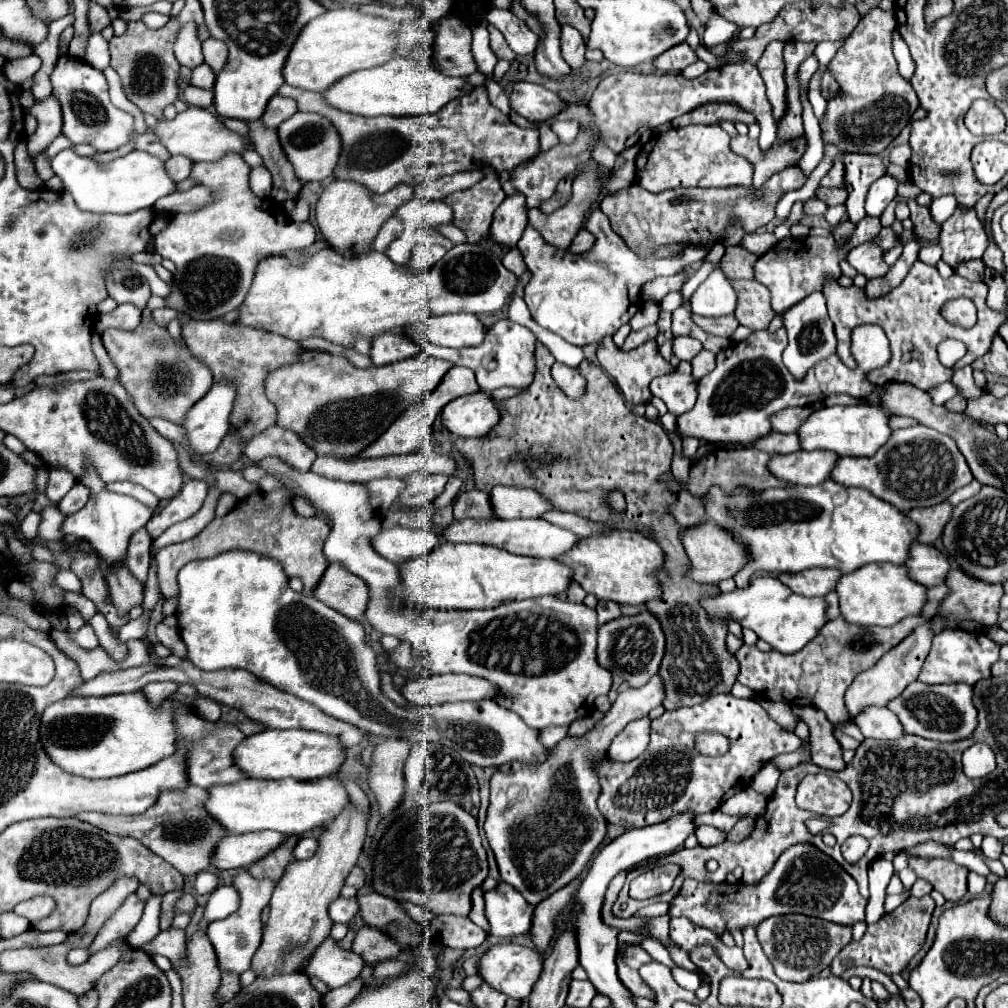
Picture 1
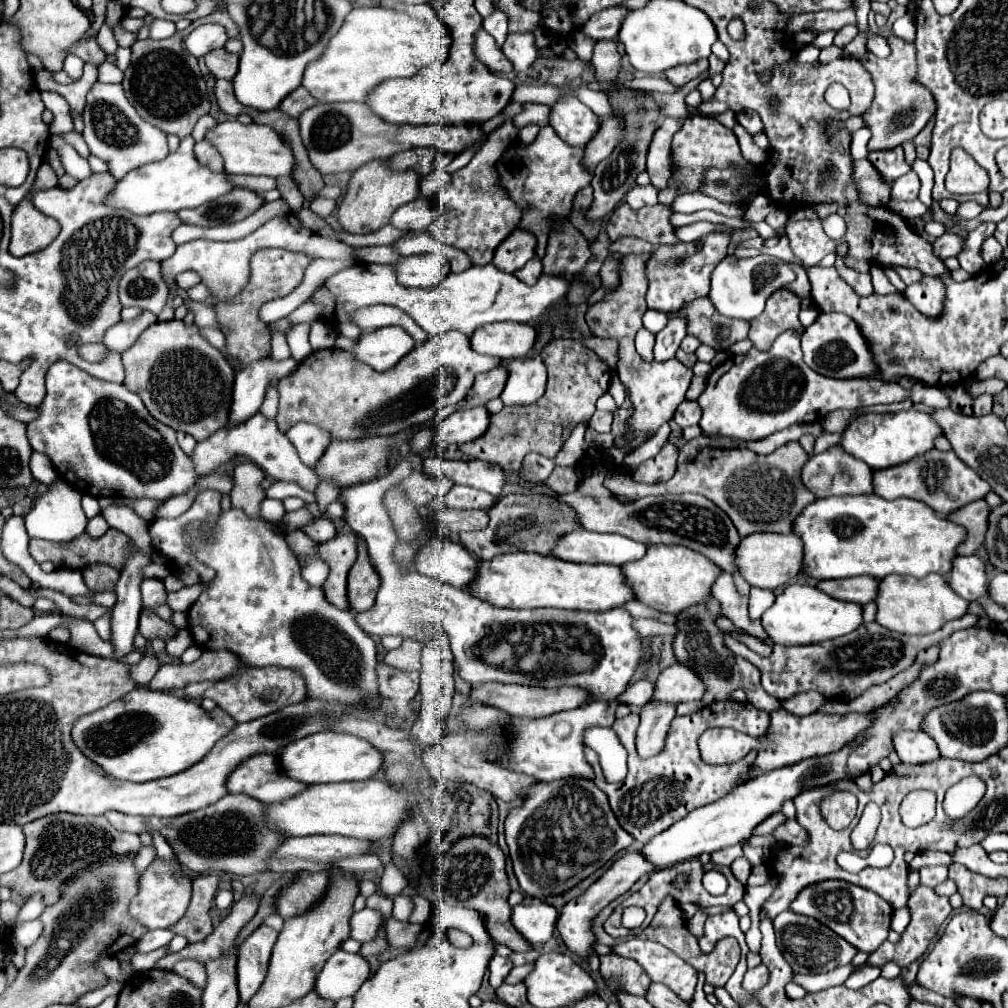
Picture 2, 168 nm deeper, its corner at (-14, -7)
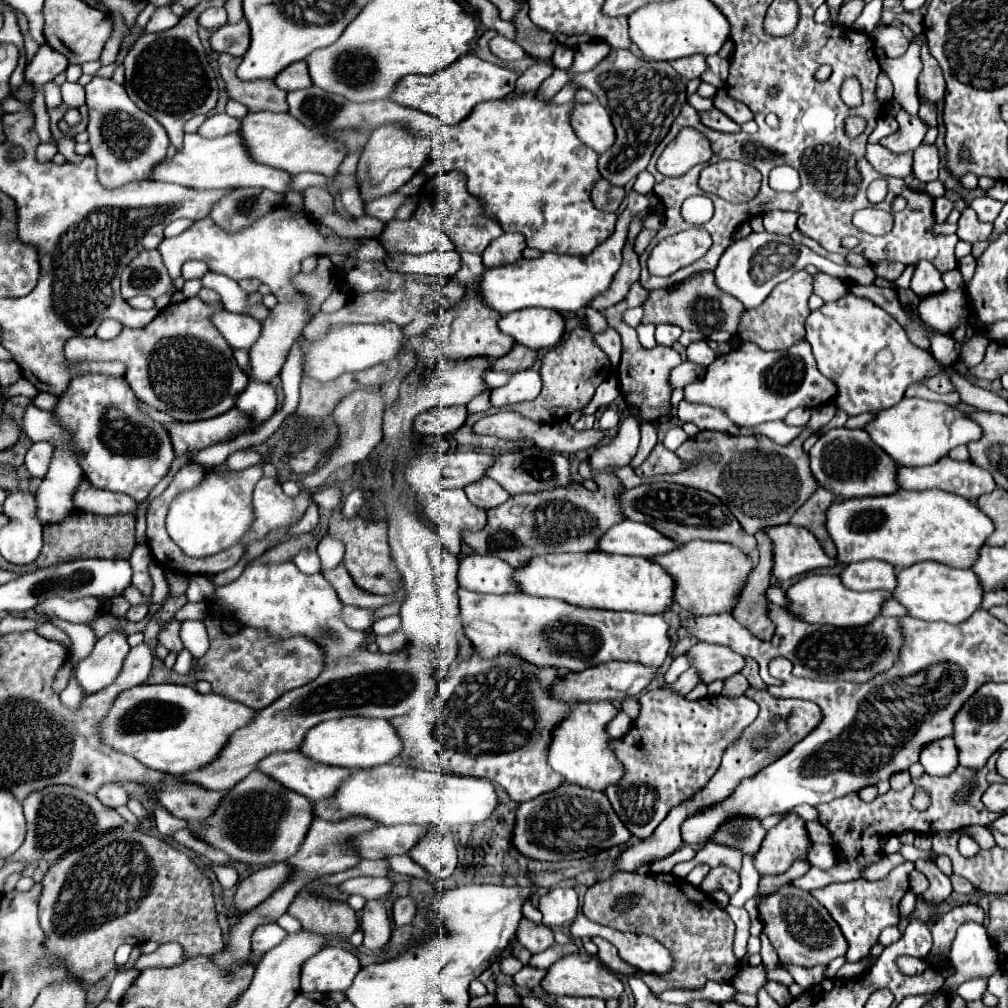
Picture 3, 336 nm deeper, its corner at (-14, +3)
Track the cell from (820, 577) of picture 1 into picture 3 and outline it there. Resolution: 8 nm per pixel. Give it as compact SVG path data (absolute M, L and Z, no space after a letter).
M864 560L864 562L848 564L842 570L840 578L846 588L856 592L866 592L866 590L892 592L898 584L896 568L884 560Z

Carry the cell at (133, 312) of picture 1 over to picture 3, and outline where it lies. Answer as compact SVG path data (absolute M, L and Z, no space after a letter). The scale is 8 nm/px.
M104 320L104 322L98 326L96 336L98 336L100 340L110 340L110 338L116 338L120 330L122 330L122 324L118 324L116 320Z

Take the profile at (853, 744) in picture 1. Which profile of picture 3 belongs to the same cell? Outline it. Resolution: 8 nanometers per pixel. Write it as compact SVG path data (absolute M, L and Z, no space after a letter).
M898 772L898 774L894 774L894 776L890 778L890 786L892 786L894 790L906 788L910 782L912 782L912 776L910 776L908 772Z

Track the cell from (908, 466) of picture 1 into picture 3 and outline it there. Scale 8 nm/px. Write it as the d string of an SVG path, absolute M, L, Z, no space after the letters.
M952 458L940 460L938 464L930 464L930 466L920 466L920 468L906 468L900 466L898 468L898 484L902 484L904 490L932 490L932 488L940 488L946 492L954 492L960 494L964 498L968 498L970 502L976 502L982 494L988 494L996 488L996 482L992 478L992 474L980 466L976 466L974 462L958 462Z

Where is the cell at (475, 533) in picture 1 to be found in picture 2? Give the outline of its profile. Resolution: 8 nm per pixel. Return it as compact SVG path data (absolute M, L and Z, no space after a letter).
M570 530L558 536L552 556L586 564L626 564L642 558L646 544L634 542L618 534L598 534L586 530Z

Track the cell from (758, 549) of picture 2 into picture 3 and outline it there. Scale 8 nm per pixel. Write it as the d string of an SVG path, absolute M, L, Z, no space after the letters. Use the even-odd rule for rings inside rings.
M782 524L766 528L774 542L774 570L772 576L778 580L790 580L816 568L832 568L838 564L836 558L826 556L820 542L806 528L794 528ZM802 534L802 540L800 540Z

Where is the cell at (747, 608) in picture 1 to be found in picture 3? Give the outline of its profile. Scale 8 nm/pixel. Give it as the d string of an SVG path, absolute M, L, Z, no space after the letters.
M810 574L796 582L788 592L790 606L788 610L796 612L802 620L810 624L834 624L842 628L856 628L856 626L866 626L870 620L880 616L880 610L886 600L892 598L892 592L884 590L874 590L874 592L854 592L848 590L838 576L832 574Z

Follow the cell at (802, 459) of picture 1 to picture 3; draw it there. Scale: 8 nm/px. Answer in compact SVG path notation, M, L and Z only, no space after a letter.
M828 430L824 436L818 438L818 442L810 450L810 468L818 484L840 498L884 496L898 492L898 464L880 446L872 442L866 430Z

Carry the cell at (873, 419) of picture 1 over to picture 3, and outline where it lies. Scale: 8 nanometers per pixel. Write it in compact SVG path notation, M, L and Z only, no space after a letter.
M902 398L896 406L876 412L876 418L864 428L870 438L894 456L900 466L928 466L948 456L948 452L960 444L970 444L982 438L982 428L966 412L944 404L928 402L922 398Z

